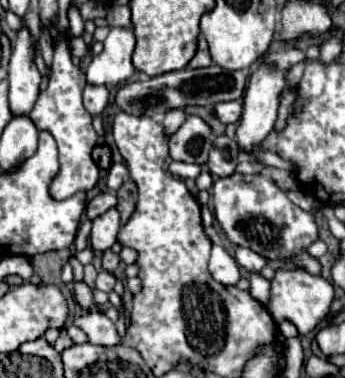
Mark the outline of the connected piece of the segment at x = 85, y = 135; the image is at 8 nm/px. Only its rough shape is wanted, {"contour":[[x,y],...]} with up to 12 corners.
{"contour":[[54,43],[48,89],[30,119],[60,151],[54,199],[94,189],[92,117],[82,105],[86,75]]}

